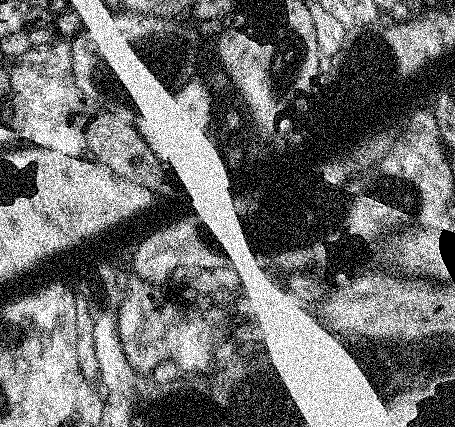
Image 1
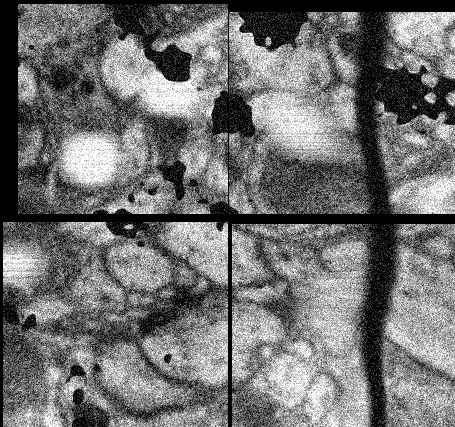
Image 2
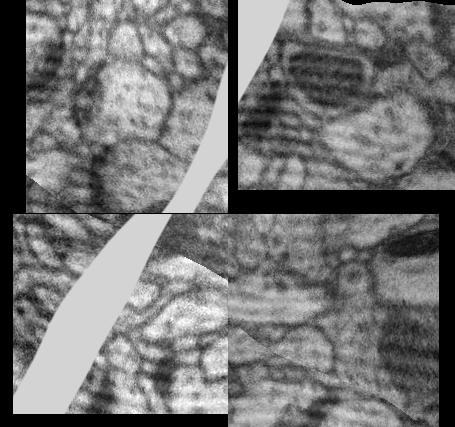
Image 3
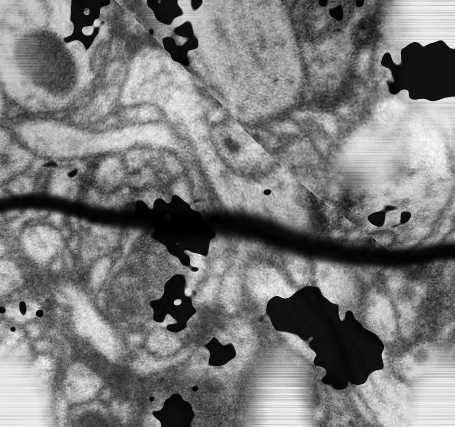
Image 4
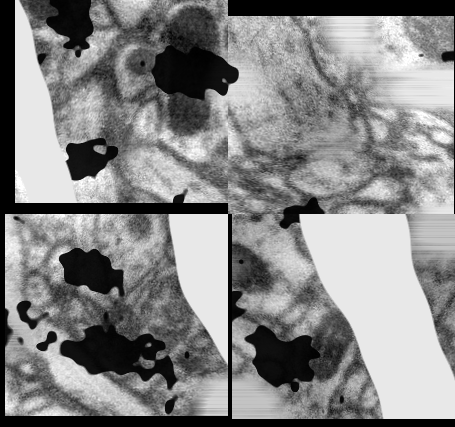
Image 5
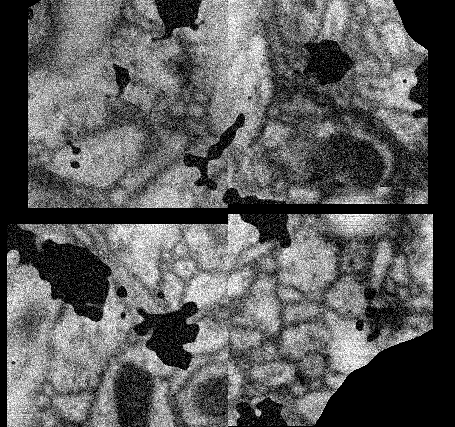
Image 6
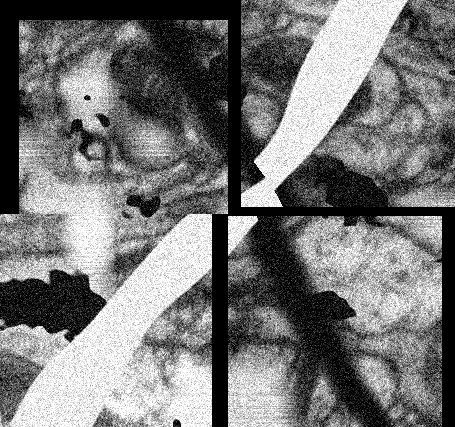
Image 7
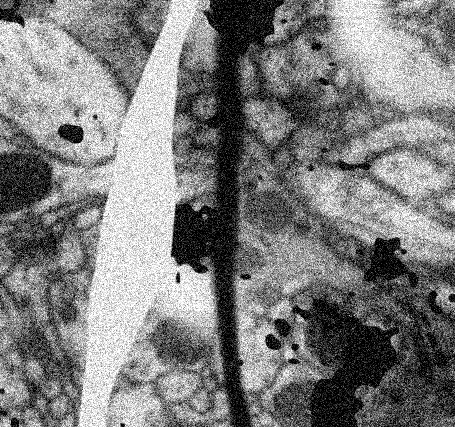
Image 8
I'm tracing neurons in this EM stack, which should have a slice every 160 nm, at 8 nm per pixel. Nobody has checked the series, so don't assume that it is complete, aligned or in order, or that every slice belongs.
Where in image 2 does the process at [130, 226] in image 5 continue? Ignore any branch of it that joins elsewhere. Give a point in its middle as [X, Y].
[342, 161]

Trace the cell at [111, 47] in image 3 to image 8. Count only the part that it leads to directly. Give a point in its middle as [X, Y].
[177, 385]

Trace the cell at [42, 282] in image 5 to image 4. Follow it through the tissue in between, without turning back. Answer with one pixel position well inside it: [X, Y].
[40, 242]

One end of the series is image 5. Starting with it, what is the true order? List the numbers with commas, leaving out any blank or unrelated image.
5, 4, 6, 3, 2, 8, 7, 1

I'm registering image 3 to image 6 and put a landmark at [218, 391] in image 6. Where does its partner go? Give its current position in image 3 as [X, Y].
[319, 74]

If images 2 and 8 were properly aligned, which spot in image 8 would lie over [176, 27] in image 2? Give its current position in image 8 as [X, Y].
[308, 384]

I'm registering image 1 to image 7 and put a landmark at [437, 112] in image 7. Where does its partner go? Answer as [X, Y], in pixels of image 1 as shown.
[36, 95]

